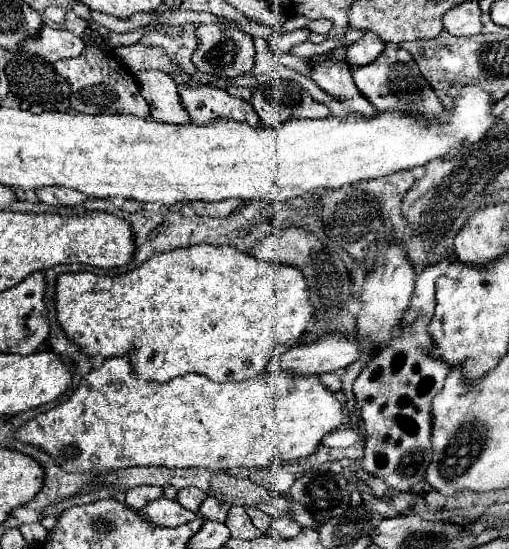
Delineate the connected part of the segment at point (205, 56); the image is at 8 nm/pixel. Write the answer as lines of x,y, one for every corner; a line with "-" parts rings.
232,23
198,25
196,37
198,37
198,47
192,53
192,63
196,65
198,71
202,71
206,75
234,79
254,67
254,39
252,39
252,35
244,33
240,27
236,27

